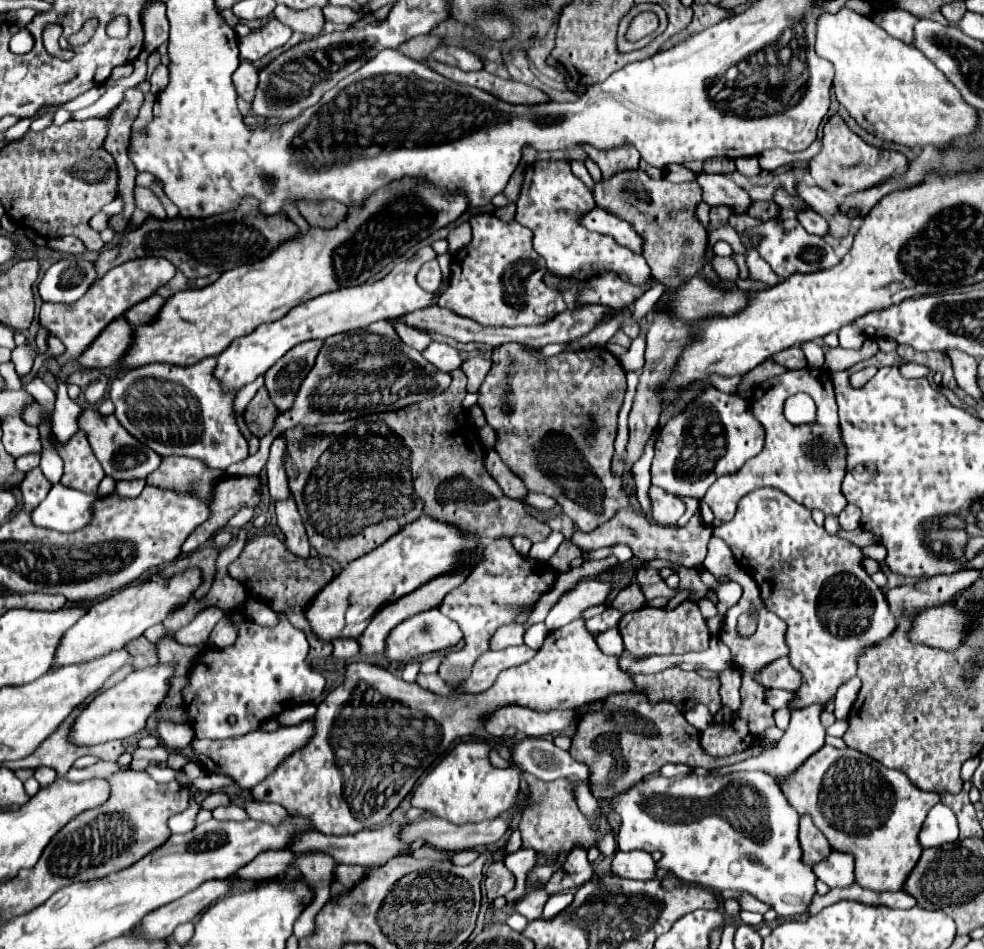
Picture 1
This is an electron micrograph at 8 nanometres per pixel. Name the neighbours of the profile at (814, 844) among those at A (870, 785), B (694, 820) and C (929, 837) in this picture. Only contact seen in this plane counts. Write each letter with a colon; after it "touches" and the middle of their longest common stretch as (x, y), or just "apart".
A: touches (818, 828)
B: touches (801, 845)
C: apart

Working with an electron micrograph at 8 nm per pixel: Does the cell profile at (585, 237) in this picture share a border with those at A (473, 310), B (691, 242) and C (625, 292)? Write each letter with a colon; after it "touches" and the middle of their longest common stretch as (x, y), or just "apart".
A: touches (532, 243)
B: touches (648, 265)
C: touches (618, 275)

